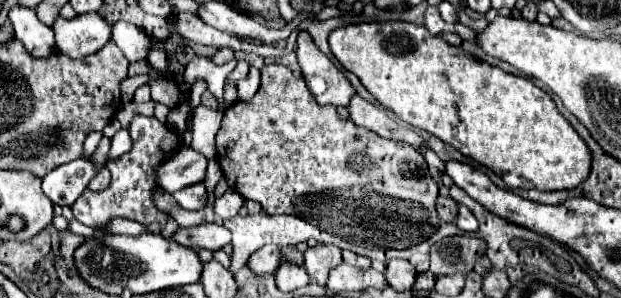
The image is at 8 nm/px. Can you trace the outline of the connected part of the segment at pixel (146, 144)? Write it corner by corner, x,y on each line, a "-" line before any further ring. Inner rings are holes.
134,114
128,132
134,140
134,146
128,154
120,156
118,160
110,160
108,162
108,170
112,172
112,182
106,190
102,192
84,192
84,196
80,196
80,200
76,200
76,204
72,204
72,212
74,218
86,226
98,226
104,224
108,218
120,216
120,218
130,218
136,220
140,224
152,224
152,222
160,222
162,226
166,224
168,214
158,212
154,208
152,202
152,190
156,186
154,182
154,168
160,160
164,160
164,156
168,156
168,152
178,148
180,136
176,132
172,132
168,126
160,124
154,116
144,116
144,114

